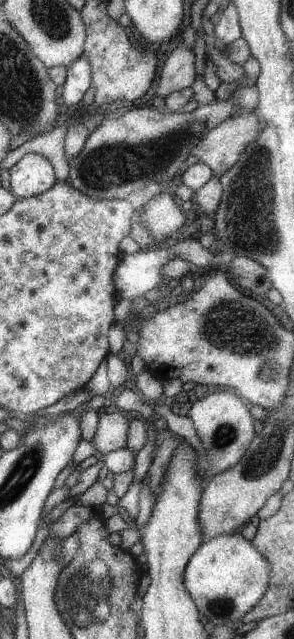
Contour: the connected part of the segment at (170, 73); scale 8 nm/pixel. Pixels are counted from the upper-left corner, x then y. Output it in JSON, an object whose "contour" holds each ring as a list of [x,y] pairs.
{"contour":[[[182,42],[179,43],[171,51],[170,55],[164,61],[162,69],[160,69],[160,76],[158,77],[158,85],[156,85],[154,96],[159,95],[165,98],[170,93],[190,88],[195,79],[193,65],[193,52],[188,51]]]}

